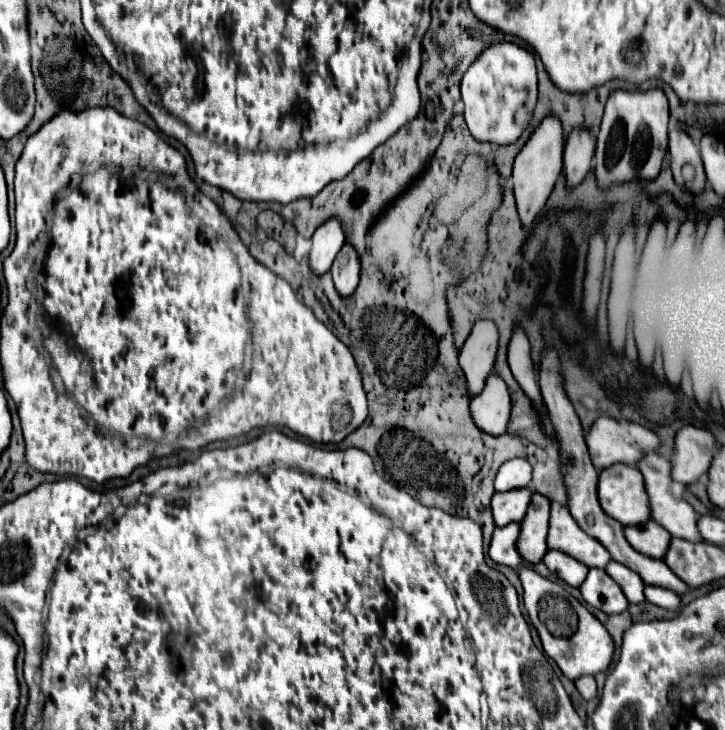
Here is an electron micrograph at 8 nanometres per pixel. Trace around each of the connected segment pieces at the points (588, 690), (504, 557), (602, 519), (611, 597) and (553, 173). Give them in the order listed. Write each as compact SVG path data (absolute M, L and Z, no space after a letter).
M580 676L574 684L576 684L576 688L578 688L578 692L580 692L580 696L584 700L596 698L596 682L594 682L594 676Z
M516 522L494 530L490 550L488 550L488 556L494 564L504 564L504 566L510 566L510 568L518 568L522 564L522 558L516 550L518 530L520 530L520 526Z
M546 350L542 356L542 364L540 364L540 390L542 390L542 398L544 398L544 406L548 412L548 418L552 422L552 432L556 438L556 446L558 446L558 454L560 454L560 474L568 492L568 510L572 514L572 518L576 518L578 526L592 538L596 538L612 556L612 560L628 566L630 570L634 570L636 574L640 574L640 578L646 584L652 586L662 586L668 590L674 590L676 594L684 594L688 592L688 586L684 586L684 582L680 582L676 578L676 574L672 574L672 570L668 570L668 566L664 566L664 560L654 560L648 558L640 552L636 552L624 538L622 532L622 524L616 522L614 518L608 518L604 514L604 510L600 510L598 498L596 498L596 478L598 472L592 466L590 458L588 458L588 448L584 446L584 432L580 426L580 420L574 412L572 402L568 400L564 388L562 388L562 376L560 376L560 362L558 362L558 354L554 350Z
M590 568L580 592L586 604L606 614L620 614L628 608L628 600L624 598L620 586L616 586L616 582L612 582L612 578L608 578L608 574L600 568Z
M550 114L546 116L540 126L534 130L534 134L528 138L524 148L518 152L514 160L514 172L512 172L512 182L514 182L514 196L516 196L516 206L520 220L524 226L532 226L534 218L542 212L560 172L562 172L562 150L564 150L564 132L560 120Z

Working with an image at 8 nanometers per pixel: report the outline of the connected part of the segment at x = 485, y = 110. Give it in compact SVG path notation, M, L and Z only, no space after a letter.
M512 42L494 44L484 50L484 54L480 54L480 58L476 58L476 62L472 62L472 66L466 70L460 90L466 104L464 118L470 134L478 142L498 146L514 144L526 130L538 98L534 54Z

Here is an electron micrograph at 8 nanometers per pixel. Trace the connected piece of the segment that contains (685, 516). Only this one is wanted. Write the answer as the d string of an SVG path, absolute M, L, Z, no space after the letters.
M644 454L640 460L638 460L638 470L644 478L644 488L646 488L646 494L648 494L648 504L650 504L650 520L658 522L660 526L664 526L672 536L676 538L682 538L682 540L688 540L688 542L700 542L700 532L696 530L696 518L698 514L694 512L694 508L686 502L686 500L678 500L672 496L670 492L670 486L672 486L672 478L668 478L668 466L670 466L670 460L658 456L658 454Z

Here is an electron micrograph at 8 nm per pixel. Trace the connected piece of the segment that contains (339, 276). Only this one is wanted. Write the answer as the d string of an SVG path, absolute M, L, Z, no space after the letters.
M344 244L344 248L340 250L330 268L330 274L340 298L348 298L354 294L352 290L356 290L360 280L360 258L350 244Z

